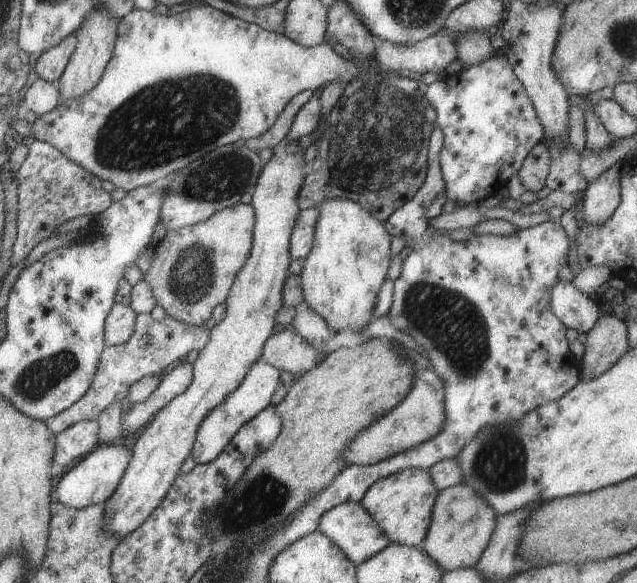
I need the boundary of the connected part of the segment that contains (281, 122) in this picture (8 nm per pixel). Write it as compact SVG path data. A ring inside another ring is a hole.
M310 90L301 91L297 93L286 105L285 108L279 113L275 123L258 137L252 137L245 140L244 146L249 151L258 152L264 148L275 149L287 136L289 127L293 123L295 115L299 112L299 109L313 97L313 93Z

